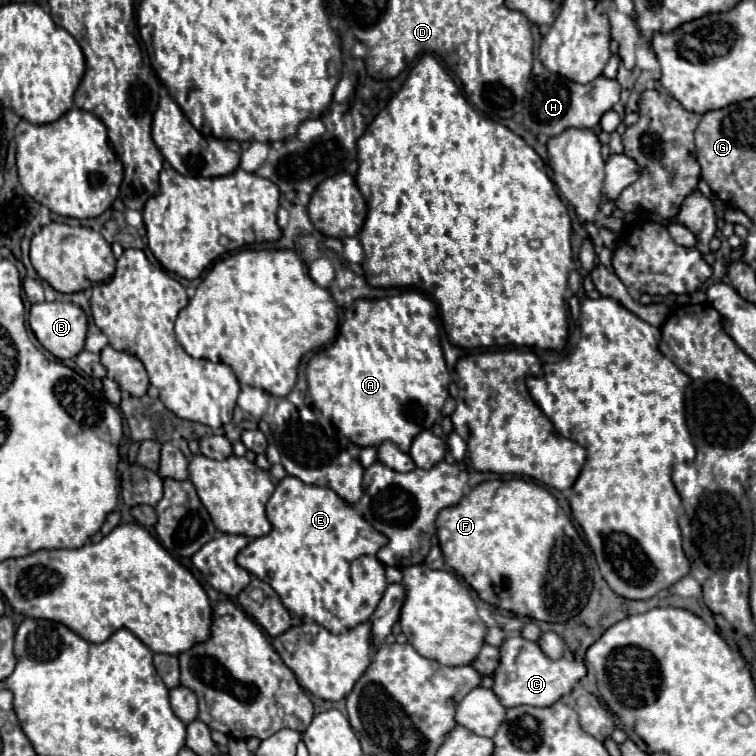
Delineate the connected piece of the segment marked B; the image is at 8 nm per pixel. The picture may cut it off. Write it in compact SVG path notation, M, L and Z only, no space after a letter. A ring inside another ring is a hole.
M43 301L31 305L29 311L29 327L35 333L37 341L57 359L73 359L83 351L85 345L85 335L87 335L87 317L81 307L73 303L63 303L63 301Z

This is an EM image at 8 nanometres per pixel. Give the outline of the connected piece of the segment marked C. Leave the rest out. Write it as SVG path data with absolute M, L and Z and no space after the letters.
M509 635L499 645L499 665L493 673L493 693L505 707L533 705L547 707L559 701L563 695L571 693L577 681L587 673L585 663L577 661L573 655L551 661L543 655L537 643L523 639L521 635Z

